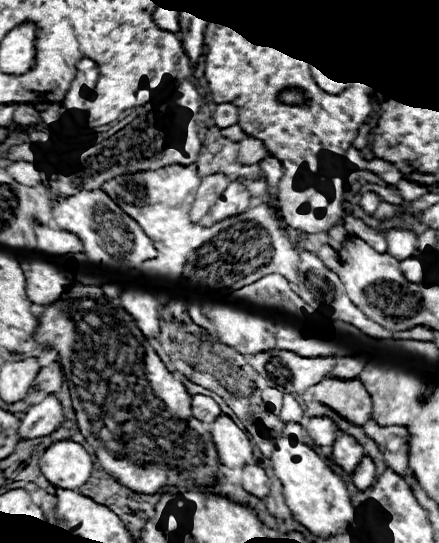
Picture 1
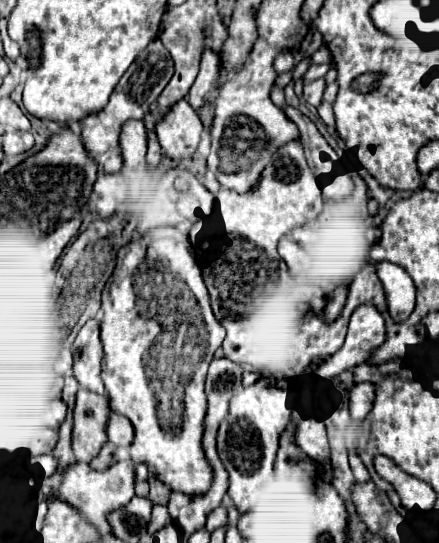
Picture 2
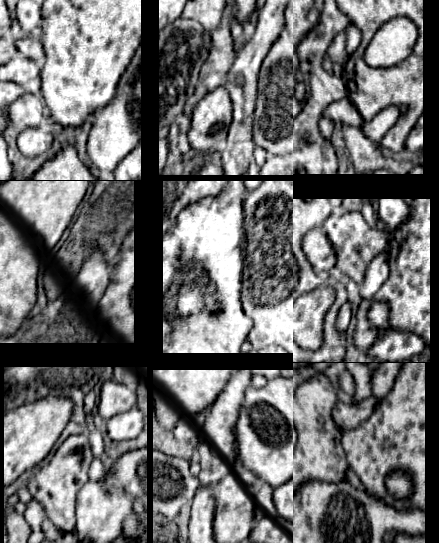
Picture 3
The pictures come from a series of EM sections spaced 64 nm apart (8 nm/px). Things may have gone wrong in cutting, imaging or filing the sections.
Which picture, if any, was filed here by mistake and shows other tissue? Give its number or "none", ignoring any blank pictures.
none

